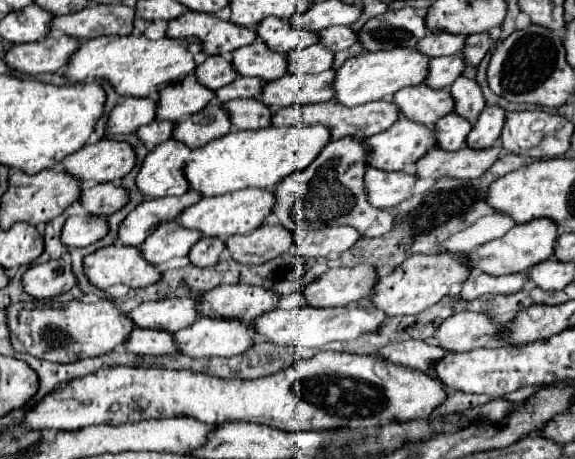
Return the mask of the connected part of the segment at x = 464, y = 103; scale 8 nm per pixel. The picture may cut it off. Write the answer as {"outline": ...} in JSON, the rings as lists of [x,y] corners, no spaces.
{"outline":[[[459,76],[451,84],[451,96],[455,100],[453,114],[469,120],[471,124],[479,118],[481,110],[485,108],[485,98],[481,94],[481,88],[477,86],[475,80],[469,80],[465,76]]]}

